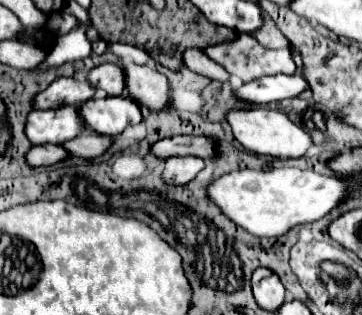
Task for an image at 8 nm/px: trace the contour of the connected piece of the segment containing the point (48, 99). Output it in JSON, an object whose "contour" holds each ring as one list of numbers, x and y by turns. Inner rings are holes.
{"contour":[[93,57,91,59,79,60,75,63,74,74,72,76,74,79,72,77,58,77,46,91,42,91,42,93,36,95,36,99,34,99,36,109,56,109,56,107,62,107,62,105,68,105,68,103,84,103,84,101,88,101,88,99,94,97,96,89,88,83,87,77,86,80,78,80,76,77,80,68,88,68,89,73,96,66],[75,63,79,64,77,71]]}

